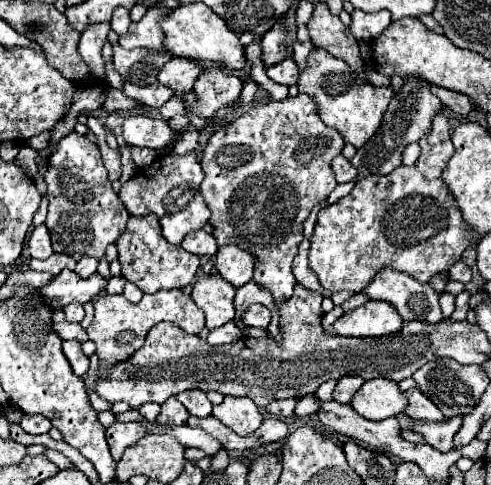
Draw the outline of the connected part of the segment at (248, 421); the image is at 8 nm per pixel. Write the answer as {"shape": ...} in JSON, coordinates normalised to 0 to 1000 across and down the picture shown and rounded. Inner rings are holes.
{"shape":[[[462,814],[450,835],[434,839],[434,860],[454,868],[487,897],[511,897],[527,885],[536,856],[503,819],[470,819]]]}

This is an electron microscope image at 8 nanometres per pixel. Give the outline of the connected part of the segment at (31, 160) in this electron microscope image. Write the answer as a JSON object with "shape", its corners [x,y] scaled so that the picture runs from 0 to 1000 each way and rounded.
{"shape":[[[43,299],[39,303],[39,320],[35,320],[35,332],[39,332],[39,340],[47,344],[47,353],[55,357],[55,365],[63,365],[63,369],[71,369],[75,361],[75,320],[79,320],[79,311],[75,307],[67,307],[67,303],[59,303],[59,299]]]}

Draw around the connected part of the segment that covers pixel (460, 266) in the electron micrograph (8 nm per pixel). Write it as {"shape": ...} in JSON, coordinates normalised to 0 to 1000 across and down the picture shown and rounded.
{"shape":[[[939,538],[939,542],[927,542],[919,555],[914,555],[914,563],[910,563],[910,571],[919,575],[919,579],[935,579],[935,584],[947,584],[947,579],[959,579],[959,555]]]}

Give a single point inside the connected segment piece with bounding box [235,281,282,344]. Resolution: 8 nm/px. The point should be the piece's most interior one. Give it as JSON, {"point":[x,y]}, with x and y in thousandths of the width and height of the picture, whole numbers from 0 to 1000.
{"point":[507,606]}

